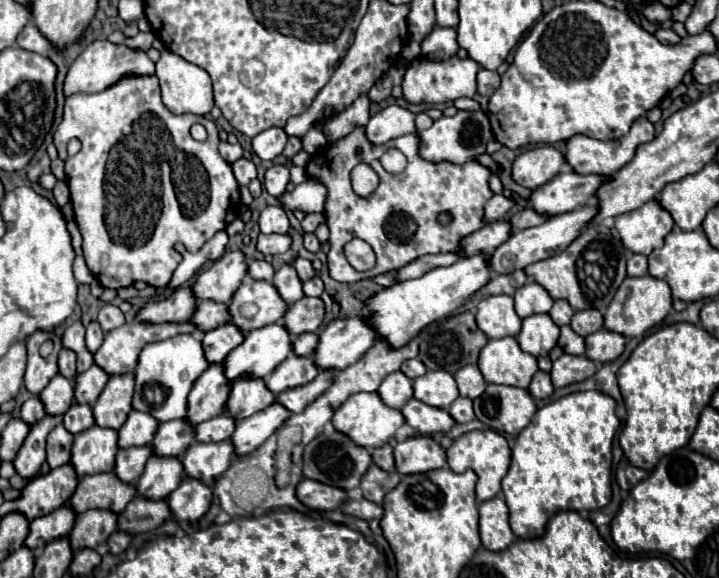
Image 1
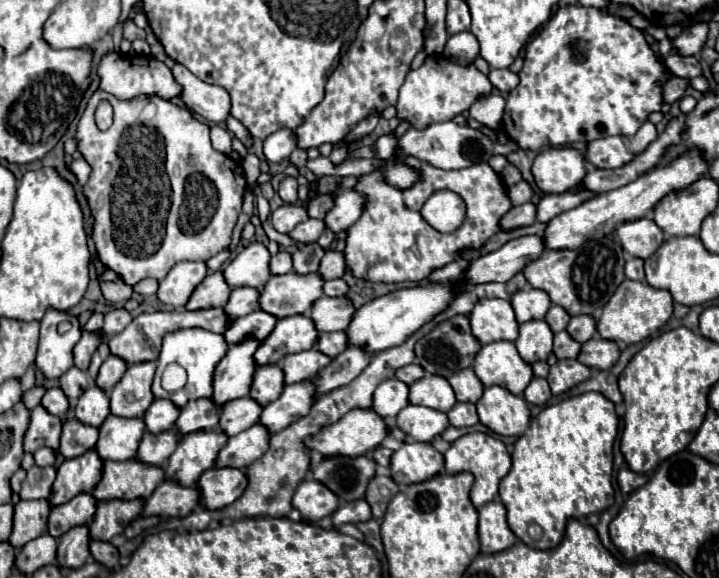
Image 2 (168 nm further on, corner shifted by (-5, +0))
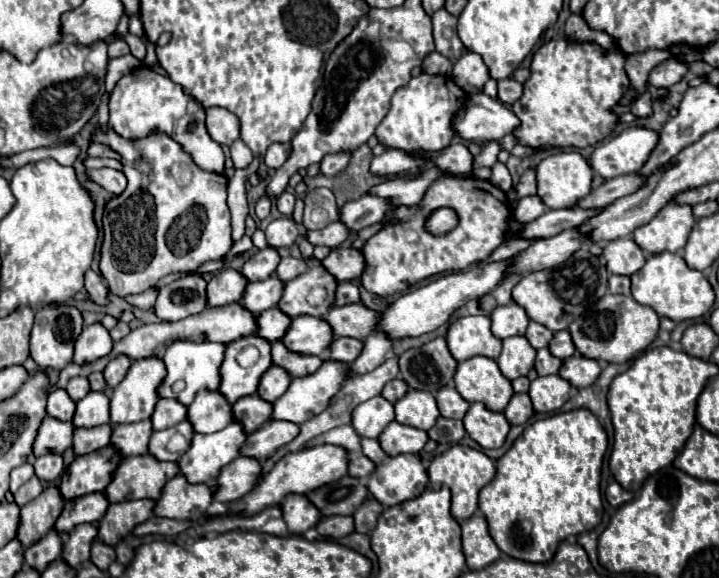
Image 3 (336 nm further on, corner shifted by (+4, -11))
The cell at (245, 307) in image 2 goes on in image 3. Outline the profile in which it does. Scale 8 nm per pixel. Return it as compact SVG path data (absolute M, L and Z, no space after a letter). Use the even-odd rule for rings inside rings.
M265 278L259 282L251 282L249 288L245 288L245 296L241 298L241 304L245 304L245 308L253 308L253 312L261 314L267 308L277 306L277 302L283 296L283 288L285 282L279 278Z

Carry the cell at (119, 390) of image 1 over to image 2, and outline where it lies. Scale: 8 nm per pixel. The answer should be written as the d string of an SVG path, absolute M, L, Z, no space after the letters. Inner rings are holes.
M146 361L142 365L130 365L124 377L116 383L110 393L110 413L116 417L142 417L144 411L150 407L152 393L150 381L154 377L156 363Z

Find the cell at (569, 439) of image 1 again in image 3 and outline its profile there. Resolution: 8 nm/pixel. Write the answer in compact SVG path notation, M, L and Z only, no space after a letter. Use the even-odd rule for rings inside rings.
M571 410L529 424L513 446L497 460L495 478L479 492L479 510L487 520L489 534L499 550L523 562L551 562L561 540L593 530L601 522L601 462L609 440L597 418L585 410Z

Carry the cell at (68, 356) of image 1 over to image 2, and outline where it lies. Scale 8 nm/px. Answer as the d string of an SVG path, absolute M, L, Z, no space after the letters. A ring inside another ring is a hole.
M82 333L80 341L78 341L76 347L74 347L74 365L76 365L80 371L86 371L86 369L88 369L90 357L92 357L94 349L100 345L100 341L102 341L100 335Z

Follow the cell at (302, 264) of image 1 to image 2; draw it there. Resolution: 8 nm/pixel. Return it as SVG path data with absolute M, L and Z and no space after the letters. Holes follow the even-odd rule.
M326 251L322 261L320 261L320 267L318 267L318 273L324 281L328 279L338 279L342 277L342 273L346 271L344 267L344 257L342 253L336 253L336 251Z

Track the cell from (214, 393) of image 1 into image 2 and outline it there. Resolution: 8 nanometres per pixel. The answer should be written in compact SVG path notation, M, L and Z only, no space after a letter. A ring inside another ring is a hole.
M244 341L242 345L230 345L226 357L218 363L212 381L214 393L210 397L218 407L248 395L250 381L254 375L254 361L250 361L254 349L258 349L258 341Z

